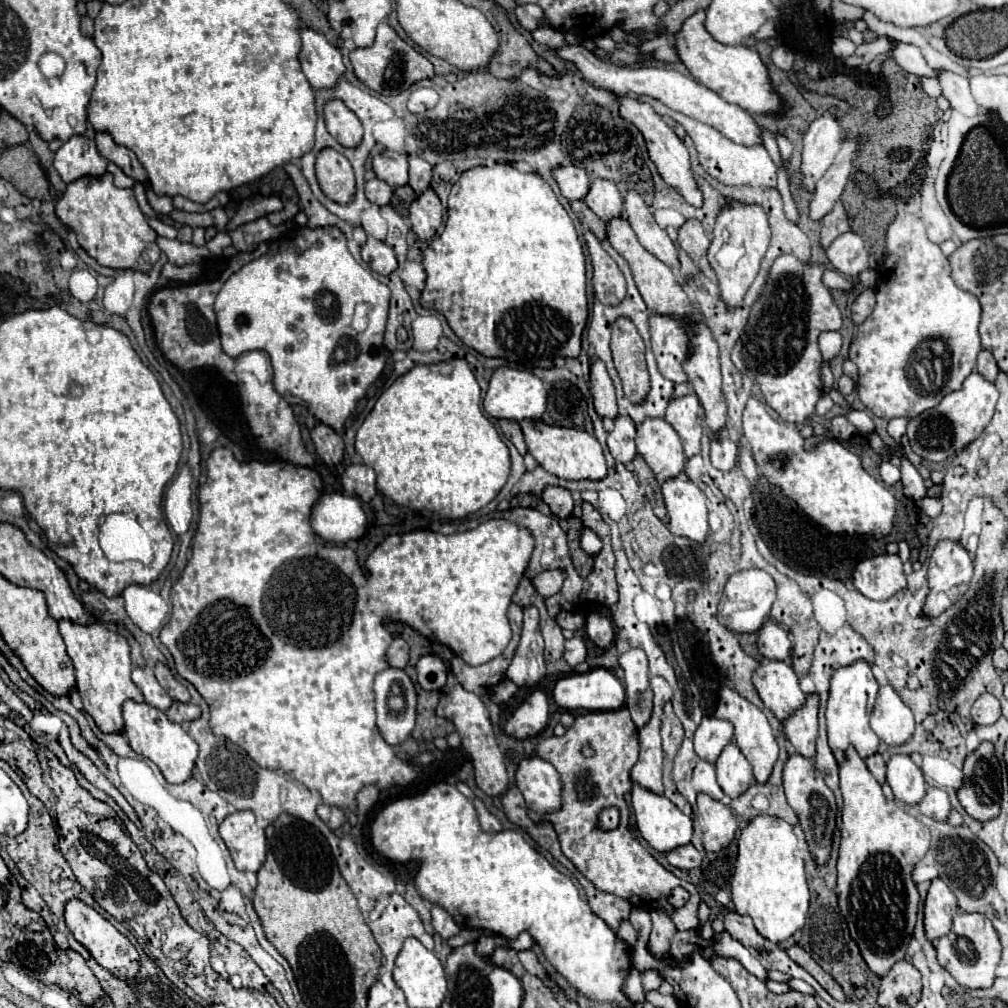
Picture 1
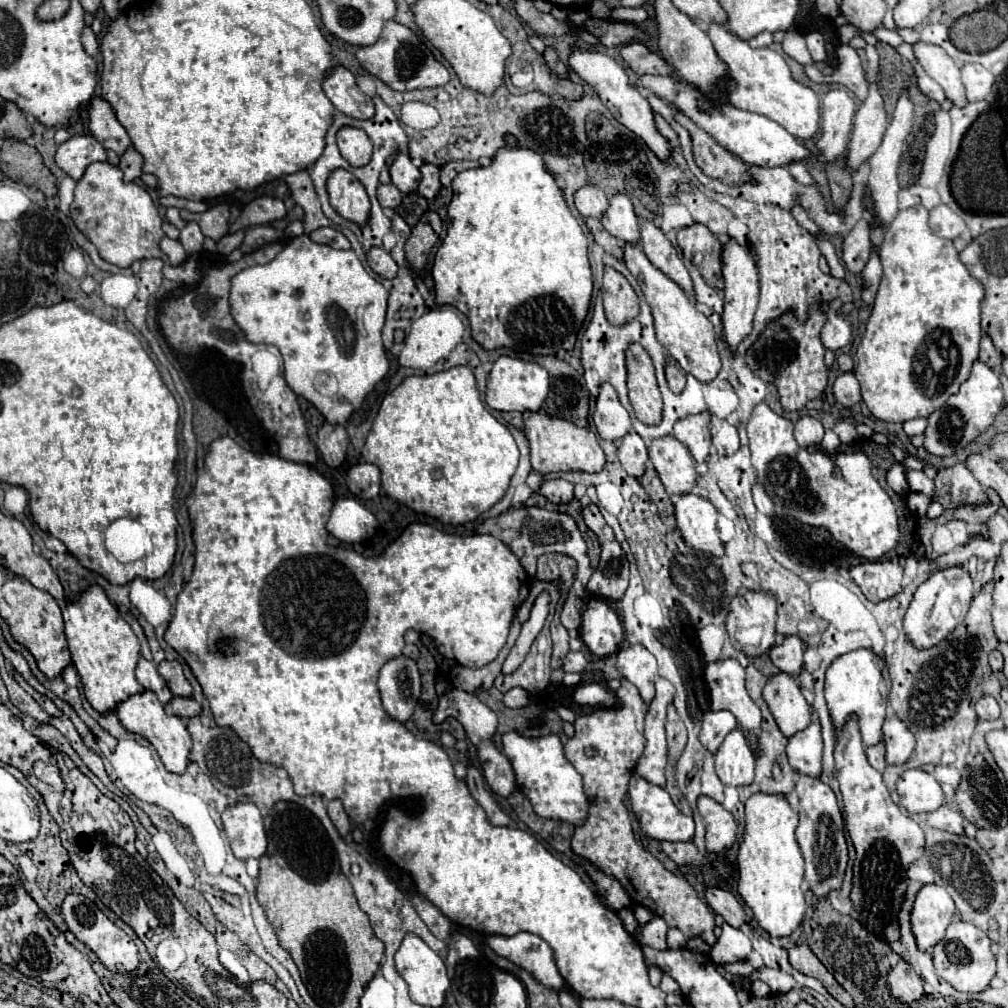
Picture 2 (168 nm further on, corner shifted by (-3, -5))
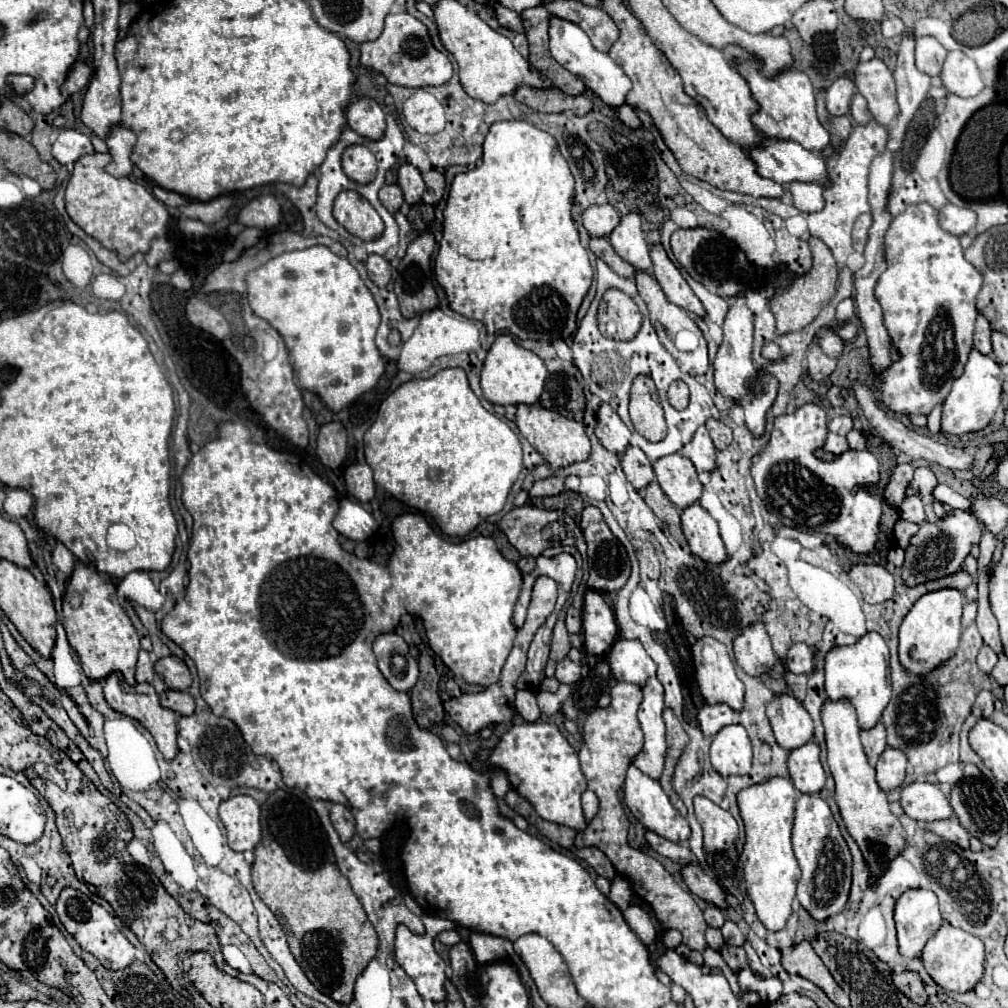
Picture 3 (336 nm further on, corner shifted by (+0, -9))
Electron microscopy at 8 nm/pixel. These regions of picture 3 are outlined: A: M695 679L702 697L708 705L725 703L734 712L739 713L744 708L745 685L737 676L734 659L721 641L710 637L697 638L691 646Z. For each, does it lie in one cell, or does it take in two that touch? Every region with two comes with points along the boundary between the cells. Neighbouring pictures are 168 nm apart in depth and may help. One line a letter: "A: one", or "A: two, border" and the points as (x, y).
A: one

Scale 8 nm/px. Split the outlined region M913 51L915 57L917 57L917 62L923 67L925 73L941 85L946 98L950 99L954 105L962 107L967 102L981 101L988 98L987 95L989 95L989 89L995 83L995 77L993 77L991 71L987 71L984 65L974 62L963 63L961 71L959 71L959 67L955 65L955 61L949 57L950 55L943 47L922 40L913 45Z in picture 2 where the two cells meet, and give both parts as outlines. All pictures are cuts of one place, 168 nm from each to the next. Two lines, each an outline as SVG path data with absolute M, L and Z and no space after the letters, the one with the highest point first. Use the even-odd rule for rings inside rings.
M921 40L913 45L913 51L925 73L941 85L946 98L958 107L965 106L968 100L961 80L961 71L945 49Z
M963 63L961 65L961 80L965 87L965 96L968 102L981 101L987 99L989 89L995 83L991 71L980 63Z

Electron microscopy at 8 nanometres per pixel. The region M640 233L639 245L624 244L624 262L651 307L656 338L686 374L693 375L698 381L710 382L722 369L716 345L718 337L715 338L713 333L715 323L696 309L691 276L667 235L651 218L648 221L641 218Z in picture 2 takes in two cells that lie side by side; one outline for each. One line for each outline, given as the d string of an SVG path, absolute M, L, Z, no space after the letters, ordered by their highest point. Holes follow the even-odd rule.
M649 218L645 221L640 220L640 248L651 263L665 273L669 279L675 281L690 299L694 298L694 286L690 274L685 268L684 262L681 261L680 255L675 247L669 242L667 235L656 227Z
M627 243L624 244L623 249L625 265L637 280L647 304L651 307L656 338L659 343L686 374L691 374L702 382L710 382L715 379L719 370L722 369L722 362L716 345L718 337L715 338L715 333L713 333L714 321L696 309L693 299L690 299L675 281L659 271L647 259L639 245Z

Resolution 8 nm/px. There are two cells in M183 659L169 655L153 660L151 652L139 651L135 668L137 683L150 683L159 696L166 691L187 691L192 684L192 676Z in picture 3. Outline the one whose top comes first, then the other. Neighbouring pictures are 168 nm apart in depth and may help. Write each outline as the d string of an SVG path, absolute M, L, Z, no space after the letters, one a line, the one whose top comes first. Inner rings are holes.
M145 650L139 651L135 678L137 683L150 683L159 696L169 691L163 677L155 670L155 662L151 656L151 652L146 652Z
M171 654L154 662L155 670L163 677L168 690L187 691L190 688L193 680L183 659Z

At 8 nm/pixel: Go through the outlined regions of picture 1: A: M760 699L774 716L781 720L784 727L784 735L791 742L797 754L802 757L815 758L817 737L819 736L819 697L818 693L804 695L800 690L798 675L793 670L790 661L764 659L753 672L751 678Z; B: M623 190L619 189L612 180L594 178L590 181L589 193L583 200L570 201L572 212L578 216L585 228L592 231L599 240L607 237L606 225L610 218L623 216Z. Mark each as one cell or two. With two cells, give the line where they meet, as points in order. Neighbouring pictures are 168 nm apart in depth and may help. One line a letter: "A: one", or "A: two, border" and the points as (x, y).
A: two, border (805, 696), (803, 703), (782, 722)
B: two, border (582, 201), (602, 220), (607, 222)

